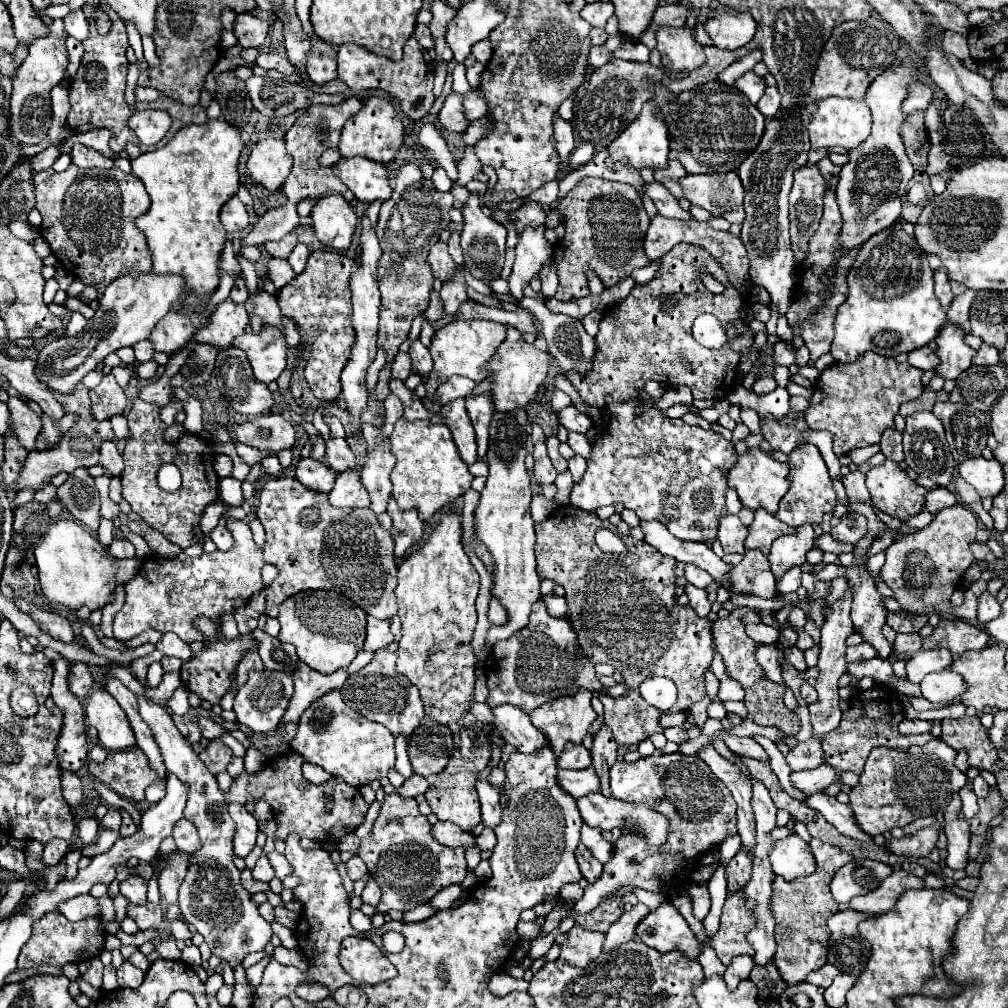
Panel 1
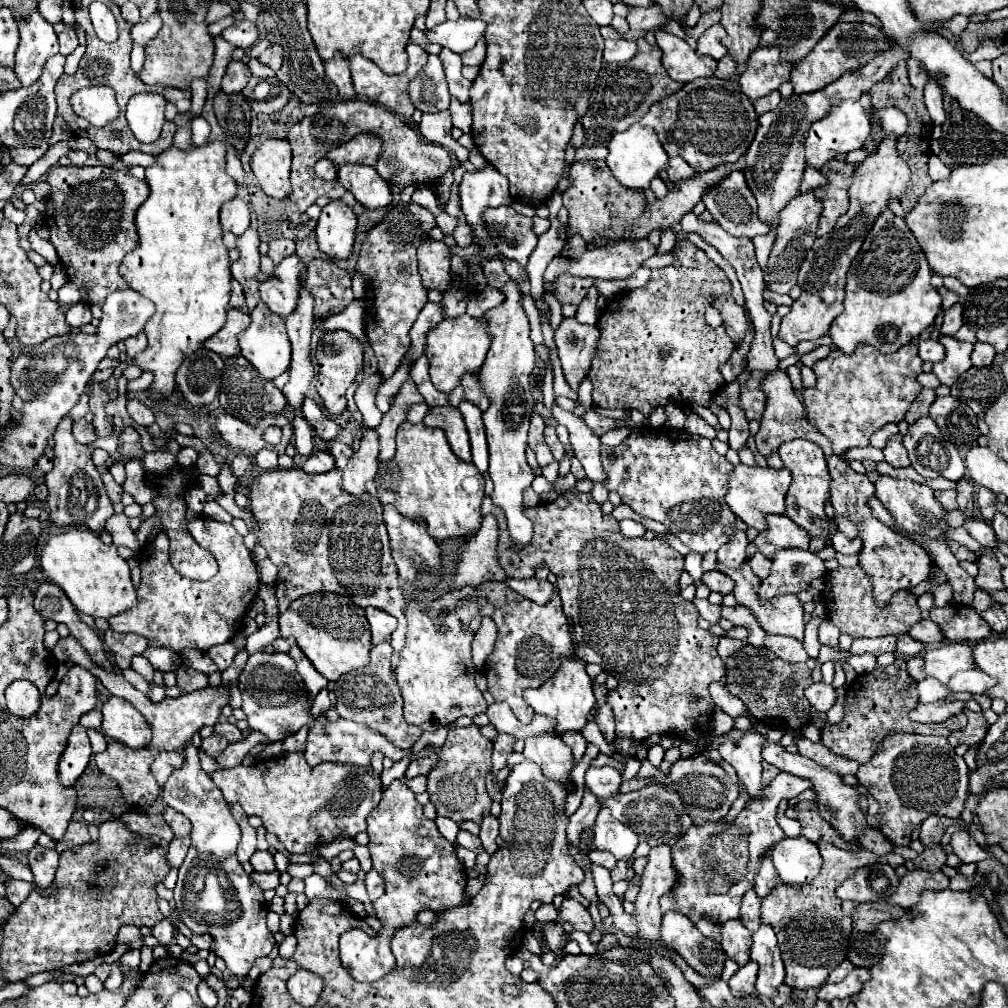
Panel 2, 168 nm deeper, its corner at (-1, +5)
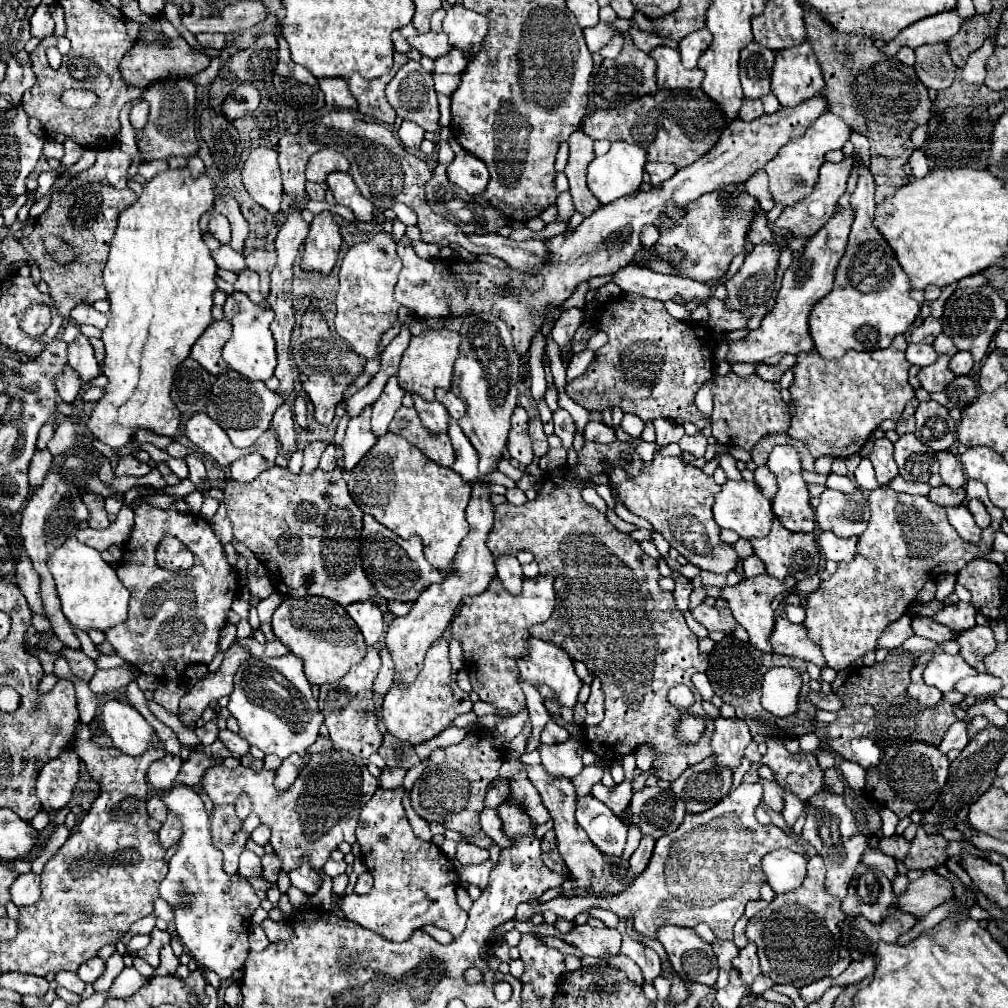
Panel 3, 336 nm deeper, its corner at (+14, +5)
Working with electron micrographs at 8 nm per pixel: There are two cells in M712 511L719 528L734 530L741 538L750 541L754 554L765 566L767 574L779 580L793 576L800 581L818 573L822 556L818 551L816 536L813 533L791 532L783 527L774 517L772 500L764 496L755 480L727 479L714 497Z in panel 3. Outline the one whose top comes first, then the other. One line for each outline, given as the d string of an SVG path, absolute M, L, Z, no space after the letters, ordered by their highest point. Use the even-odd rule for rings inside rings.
M727 479L714 497L712 511L719 528L734 530L741 538L749 541L752 538L768 536L774 517L772 500L764 496L755 480Z
M773 517L771 529L768 536L764 538L750 539L753 552L758 559L761 560L762 565L765 566L766 573L774 578L783 580L786 576L793 576L798 581L803 580L812 574L818 573L819 560L822 560L816 536L813 533L796 533L787 530L783 527L777 517Z

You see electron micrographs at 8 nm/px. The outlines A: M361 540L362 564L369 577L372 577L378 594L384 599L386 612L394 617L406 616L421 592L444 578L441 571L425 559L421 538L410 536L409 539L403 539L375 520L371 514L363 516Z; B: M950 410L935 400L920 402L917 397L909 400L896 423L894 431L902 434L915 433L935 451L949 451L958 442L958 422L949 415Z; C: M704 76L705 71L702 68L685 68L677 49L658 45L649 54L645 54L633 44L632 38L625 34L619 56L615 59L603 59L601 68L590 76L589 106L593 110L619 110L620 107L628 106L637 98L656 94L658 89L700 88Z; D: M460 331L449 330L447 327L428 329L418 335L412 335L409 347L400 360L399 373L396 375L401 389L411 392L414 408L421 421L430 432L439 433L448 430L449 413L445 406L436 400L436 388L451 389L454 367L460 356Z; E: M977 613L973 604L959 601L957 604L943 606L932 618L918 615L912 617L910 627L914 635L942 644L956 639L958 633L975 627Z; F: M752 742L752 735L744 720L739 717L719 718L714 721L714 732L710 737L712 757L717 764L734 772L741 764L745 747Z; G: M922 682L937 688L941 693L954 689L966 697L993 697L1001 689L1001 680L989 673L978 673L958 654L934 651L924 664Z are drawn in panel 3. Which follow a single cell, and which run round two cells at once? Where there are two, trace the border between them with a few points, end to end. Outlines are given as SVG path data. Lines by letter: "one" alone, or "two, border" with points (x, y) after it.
A: two, border (384, 599), (399, 599), (413, 601)
B: two, border (920, 402), (914, 412), (914, 432)
C: two, border (649, 54), (656, 65), (655, 83), (658, 88)
D: two, border (411, 393), (414, 392), (420, 395), (426, 401), (435, 400)
E: two, border (931, 619), (945, 625), (956, 636)
F: one
G: two, border (977, 673), (962, 677), (954, 685), (954, 688)

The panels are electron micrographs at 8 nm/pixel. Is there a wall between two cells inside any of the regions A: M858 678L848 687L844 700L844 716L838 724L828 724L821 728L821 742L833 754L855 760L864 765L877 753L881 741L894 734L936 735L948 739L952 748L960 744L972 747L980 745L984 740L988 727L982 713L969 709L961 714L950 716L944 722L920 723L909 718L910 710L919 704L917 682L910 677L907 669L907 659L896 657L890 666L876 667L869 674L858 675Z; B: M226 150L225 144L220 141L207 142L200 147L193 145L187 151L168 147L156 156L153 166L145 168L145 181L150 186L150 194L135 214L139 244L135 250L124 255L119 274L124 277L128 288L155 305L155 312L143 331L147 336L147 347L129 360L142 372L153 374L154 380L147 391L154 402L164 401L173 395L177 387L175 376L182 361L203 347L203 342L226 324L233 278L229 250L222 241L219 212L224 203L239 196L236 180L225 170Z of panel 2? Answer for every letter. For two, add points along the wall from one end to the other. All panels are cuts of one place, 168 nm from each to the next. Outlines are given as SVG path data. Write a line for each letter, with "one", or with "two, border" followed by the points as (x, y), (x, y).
A: two, border (964, 713), (967, 718), (966, 724), (963, 728), (955, 730), (948, 738)
B: one

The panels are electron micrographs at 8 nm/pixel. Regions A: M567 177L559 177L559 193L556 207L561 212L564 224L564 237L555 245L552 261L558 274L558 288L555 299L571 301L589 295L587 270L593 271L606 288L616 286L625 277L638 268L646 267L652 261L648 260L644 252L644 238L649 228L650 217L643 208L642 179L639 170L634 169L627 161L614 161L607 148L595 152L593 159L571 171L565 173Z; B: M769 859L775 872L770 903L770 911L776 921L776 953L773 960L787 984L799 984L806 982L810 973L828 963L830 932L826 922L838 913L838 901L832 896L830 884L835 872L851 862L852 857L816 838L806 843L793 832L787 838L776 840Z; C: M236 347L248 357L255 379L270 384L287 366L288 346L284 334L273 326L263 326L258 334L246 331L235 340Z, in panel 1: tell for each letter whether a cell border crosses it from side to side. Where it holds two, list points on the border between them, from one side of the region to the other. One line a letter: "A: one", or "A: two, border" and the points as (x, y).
A: two, border (641, 194), (628, 182), (587, 175), (558, 201)
B: two, border (810, 843), (815, 862), (813, 872), (790, 880), (780, 875), (775, 876)
C: one

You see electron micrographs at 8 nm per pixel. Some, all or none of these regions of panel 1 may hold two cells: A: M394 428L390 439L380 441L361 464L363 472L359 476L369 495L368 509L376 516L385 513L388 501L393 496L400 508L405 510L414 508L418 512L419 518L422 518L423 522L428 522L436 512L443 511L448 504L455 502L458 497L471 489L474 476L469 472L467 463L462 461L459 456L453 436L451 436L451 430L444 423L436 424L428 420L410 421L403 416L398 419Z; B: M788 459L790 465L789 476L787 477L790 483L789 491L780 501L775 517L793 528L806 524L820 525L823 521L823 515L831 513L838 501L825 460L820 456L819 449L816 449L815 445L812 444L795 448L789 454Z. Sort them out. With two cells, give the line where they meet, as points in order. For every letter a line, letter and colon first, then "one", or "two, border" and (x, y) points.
A: two, border (388, 440), (391, 455), (395, 459), (389, 473), (392, 495)
B: one

